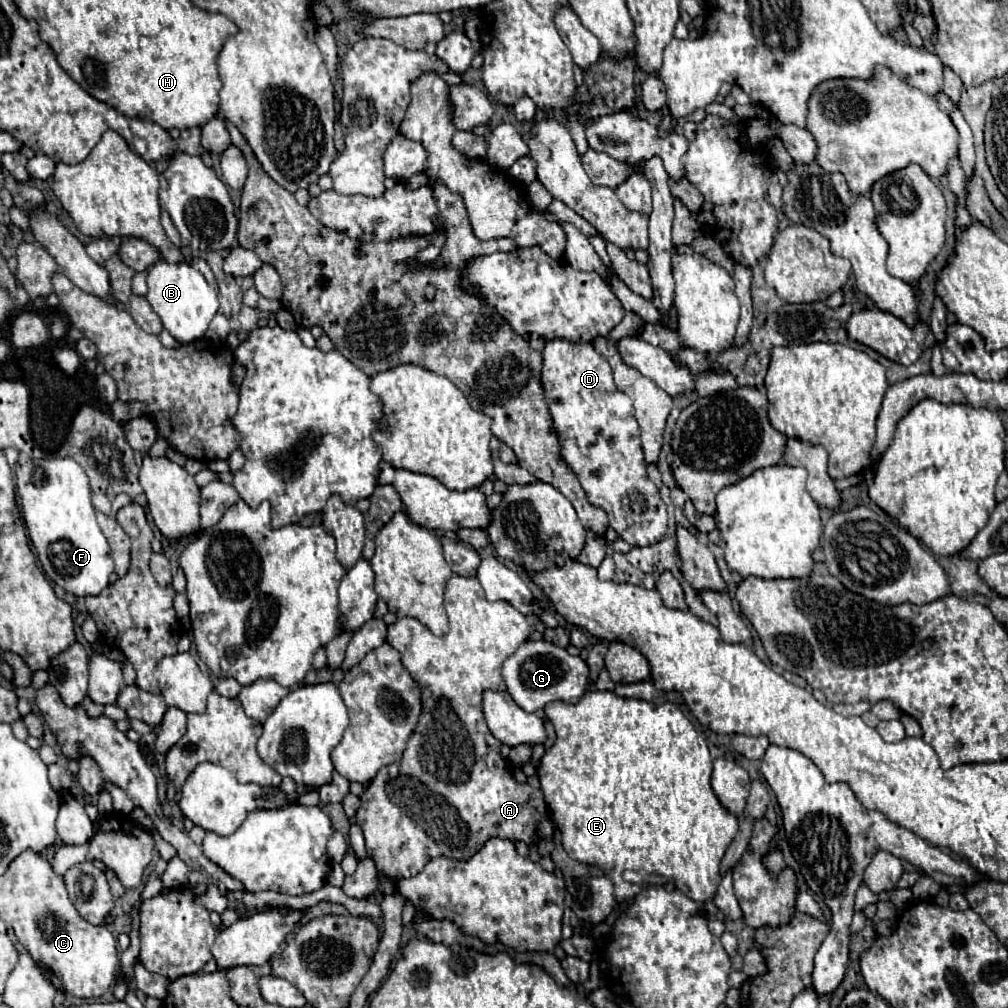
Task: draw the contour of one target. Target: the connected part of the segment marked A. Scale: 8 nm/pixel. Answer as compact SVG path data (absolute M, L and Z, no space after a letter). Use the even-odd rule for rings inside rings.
M453 573L453 577L447 581L447 587L445 587L445 609L447 609L447 615L449 615L449 633L445 633L445 635L441 635L441 637L433 635L423 623L419 623L419 621L413 619L413 617L401 617L397 623L389 625L389 633L387 633L387 643L393 645L397 651L401 651L401 655L403 655L403 667L411 673L411 677L413 677L413 679L419 683L419 687L421 687L423 715L419 717L419 723L417 723L417 727L415 727L415 733L411 735L411 739L409 739L409 743L407 743L407 749L405 749L405 753L403 753L403 759L397 761L397 763L393 763L393 765L383 767L383 769L375 775L375 779L367 785L367 791L361 795L361 807L359 807L357 815L355 815L355 819L357 819L357 825L363 829L365 843L367 843L367 855L375 861L377 869L383 871L383 873L385 873L387 877L391 877L391 879L403 879L403 877L413 877L413 875L417 875L417 873L429 863L429 859L433 859L433 857L449 857L449 859L467 861L467 859L471 859L471 857L483 847L483 843L485 843L487 839L491 839L491 837L509 839L509 841L513 841L513 843L515 843L515 841L523 841L523 843L527 843L527 845L531 847L531 845L537 845L539 841L543 841L543 839L547 839L547 837L551 839L551 837L553 837L553 831L555 831L553 819L549 817L549 821L547 821L547 805L545 805L545 799L543 799L543 791L541 791L541 789L535 789L535 787L531 787L531 785L527 785L527 783L517 783L517 781L513 779L513 775L511 775L511 765L509 765L509 763L501 757L501 753L499 753L501 741L495 739L495 737L491 735L491 731L487 729L487 723L483 721L483 709L481 709L481 695L483 695L483 689L499 689L499 691L505 689L505 681L503 681L503 677L501 677L501 665L503 665L503 661L505 661L509 655L515 653L515 649L517 649L521 643L525 643L525 641L531 637L531 633L535 631L535 623L537 623L539 617L537 617L535 613L525 615L525 613L517 611L509 601L493 601L493 603L489 603L489 601L485 599L485 593L483 593L483 589L481 589L481 585L479 585L479 581L477 581L477 577L463 577L463 575L457 575L457 573ZM423 735L425 735L425 741L427 741L427 739L431 741L431 737L433 737L433 753L431 753L431 751L425 751L425 769L423 769L421 759L419 759L419 751L421 751L421 747L423 747Z

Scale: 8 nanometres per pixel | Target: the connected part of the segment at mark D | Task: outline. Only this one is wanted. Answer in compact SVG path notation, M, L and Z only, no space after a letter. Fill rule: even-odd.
M555 339L543 349L541 385L551 411L551 431L559 437L561 459L577 475L587 501L607 513L609 525L623 541L637 547L661 541L667 533L667 505L647 477L633 405L615 387L609 363L591 343Z

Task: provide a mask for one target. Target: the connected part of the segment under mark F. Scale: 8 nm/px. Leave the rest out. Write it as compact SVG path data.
M73 457L31 459L17 469L17 493L39 561L59 587L77 597L101 593L109 585L109 575L113 573L109 543L95 519L95 509L105 514L111 512L111 497L105 493L105 487L95 493L91 481L89 473L85 473Z

